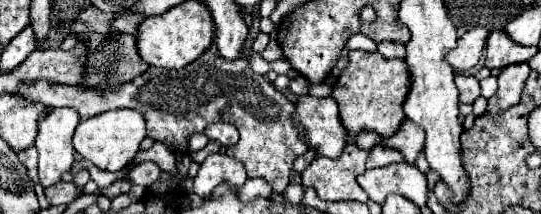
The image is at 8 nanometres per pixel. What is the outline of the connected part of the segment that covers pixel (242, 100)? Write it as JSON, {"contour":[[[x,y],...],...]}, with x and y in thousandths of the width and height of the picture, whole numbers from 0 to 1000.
{"contour":[[[394,215],[368,280],[335,327],[298,327],[283,308],[268,346],[253,355],[253,374],[227,393],[213,430],[183,439],[139,402],[94,402],[91,383],[65,383],[39,393],[31,439],[98,505],[128,495],[146,523],[150,561],[194,514],[246,505],[264,523],[272,570],[272,636],[298,654],[322,720],[342,720],[346,645],[353,626],[373,621],[386,570],[401,561],[401,542],[386,542],[386,523],[379,523],[383,495],[401,495],[409,561],[416,551],[420,570],[431,570],[445,626],[445,654],[438,682],[420,701],[420,724],[449,757],[460,832],[490,832],[512,907],[523,897],[534,860],[542,748],[567,710],[567,682],[538,579],[542,477],[508,421],[508,402],[490,374],[490,355],[471,346],[449,271],[416,280],[397,252]]]}

